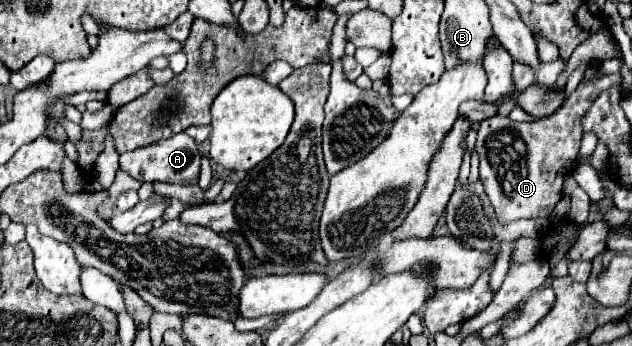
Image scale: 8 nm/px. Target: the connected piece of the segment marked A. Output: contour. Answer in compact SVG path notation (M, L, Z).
M178 133L174 137L162 139L158 143L126 151L120 155L120 167L126 169L134 179L140 183L152 183L152 181L166 181L166 183L198 183L198 173L200 173L200 151L198 145L192 137L186 133Z

